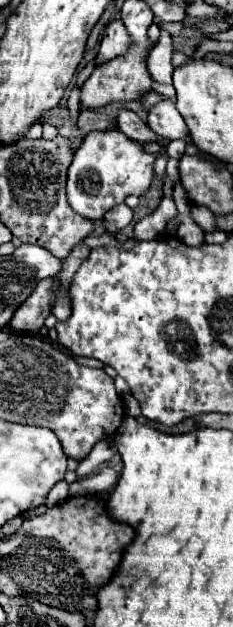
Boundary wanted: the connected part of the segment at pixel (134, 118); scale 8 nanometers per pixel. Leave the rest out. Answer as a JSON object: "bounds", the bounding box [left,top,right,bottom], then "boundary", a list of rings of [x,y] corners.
{"bounds":[118,107,156,141],"boundary":[[[122,107],[118,111],[118,129],[132,141],[156,141],[156,133],[152,133],[152,129],[148,129],[148,125],[130,109]]]}

